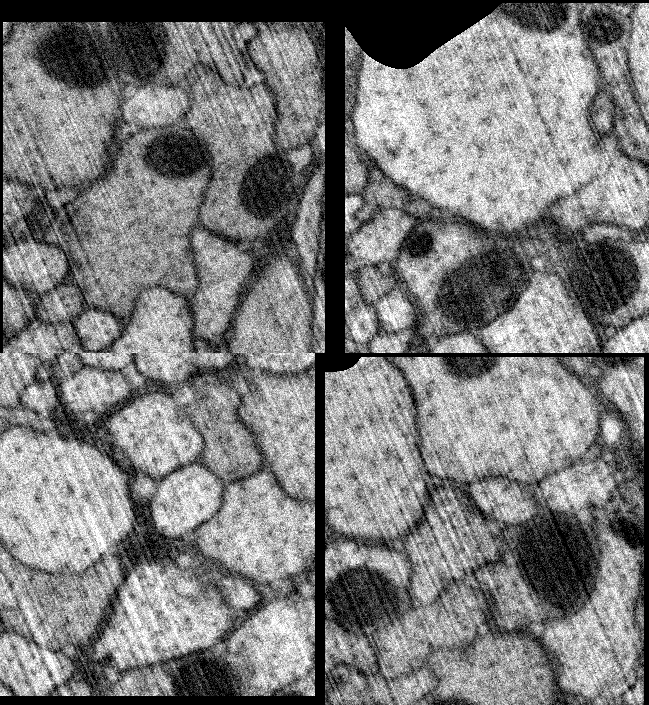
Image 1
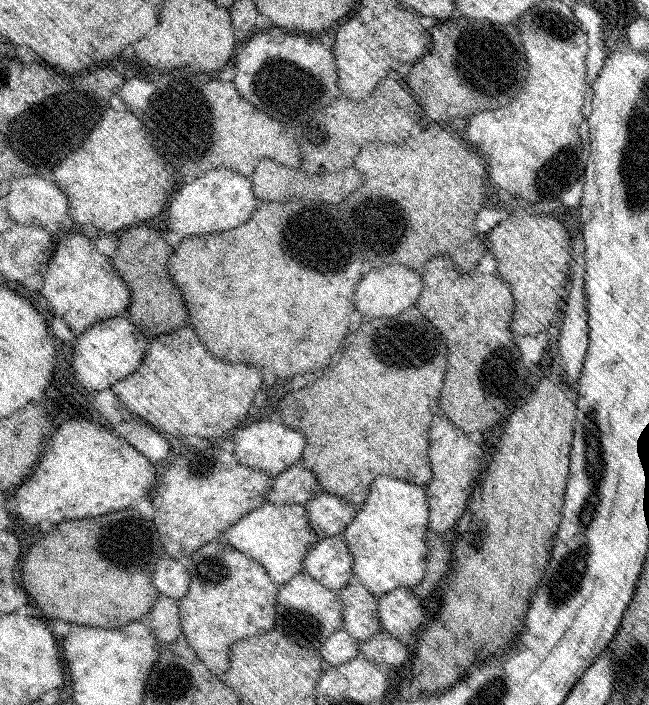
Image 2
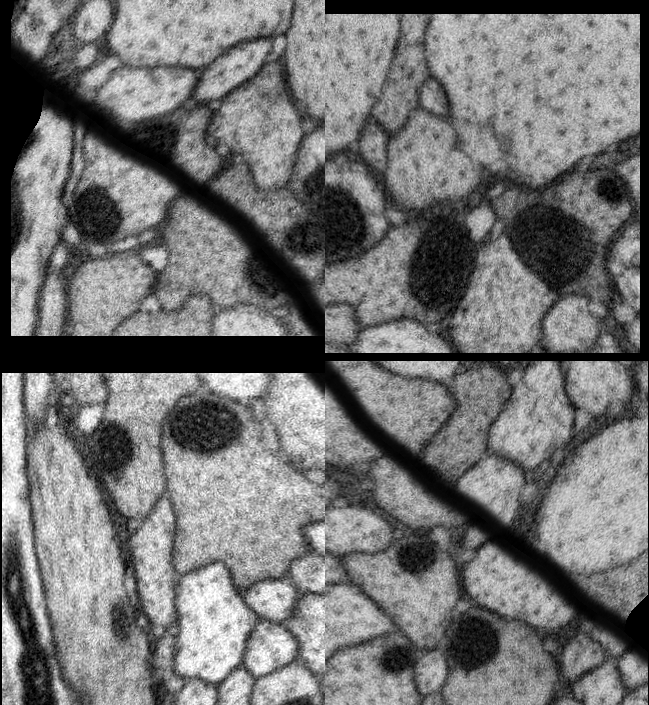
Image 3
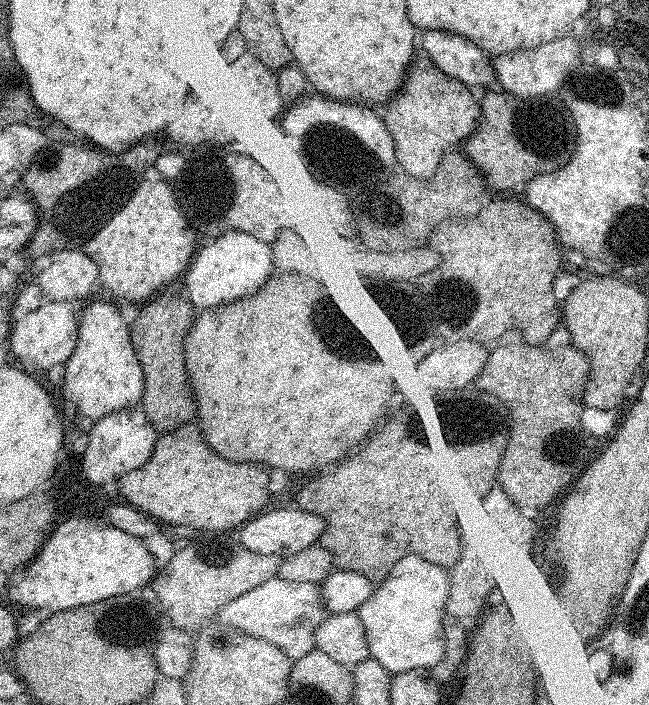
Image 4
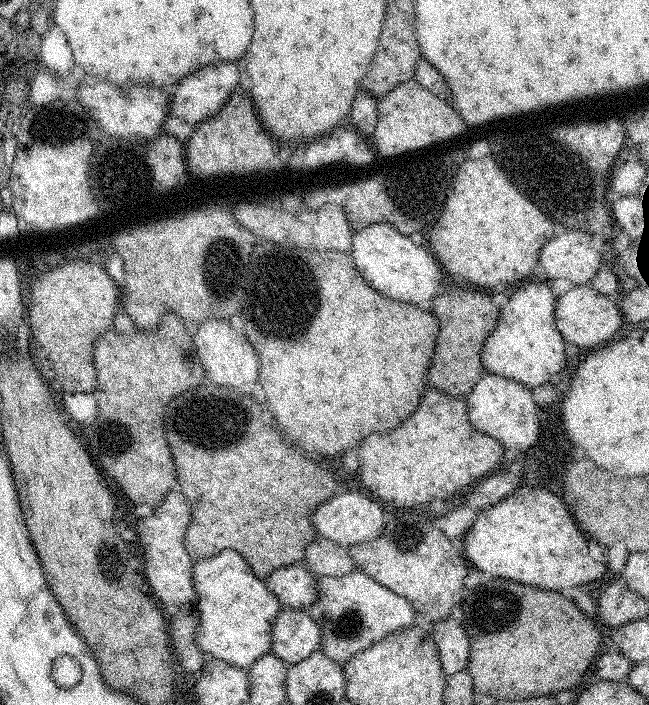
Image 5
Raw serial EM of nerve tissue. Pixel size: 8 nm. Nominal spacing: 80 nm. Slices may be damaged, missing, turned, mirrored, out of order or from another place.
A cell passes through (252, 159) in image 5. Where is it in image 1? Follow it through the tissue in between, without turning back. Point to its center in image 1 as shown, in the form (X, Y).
(454, 538)

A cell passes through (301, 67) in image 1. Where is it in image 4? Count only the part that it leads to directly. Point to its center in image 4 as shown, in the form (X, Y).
(610, 321)

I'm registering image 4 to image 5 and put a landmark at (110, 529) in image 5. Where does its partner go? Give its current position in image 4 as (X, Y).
(559, 533)

